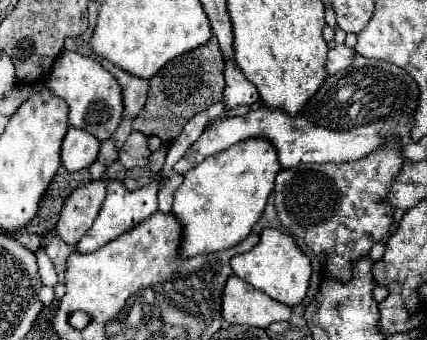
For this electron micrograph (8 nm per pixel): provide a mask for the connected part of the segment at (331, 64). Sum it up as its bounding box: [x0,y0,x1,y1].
[325,45,353,75]

